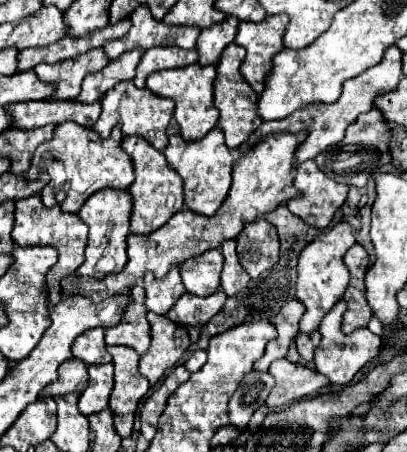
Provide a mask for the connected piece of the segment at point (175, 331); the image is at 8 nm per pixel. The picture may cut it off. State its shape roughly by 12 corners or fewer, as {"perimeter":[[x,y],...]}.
{"perimeter":[[151,311],[139,371],[155,385],[191,347],[187,329]]}

